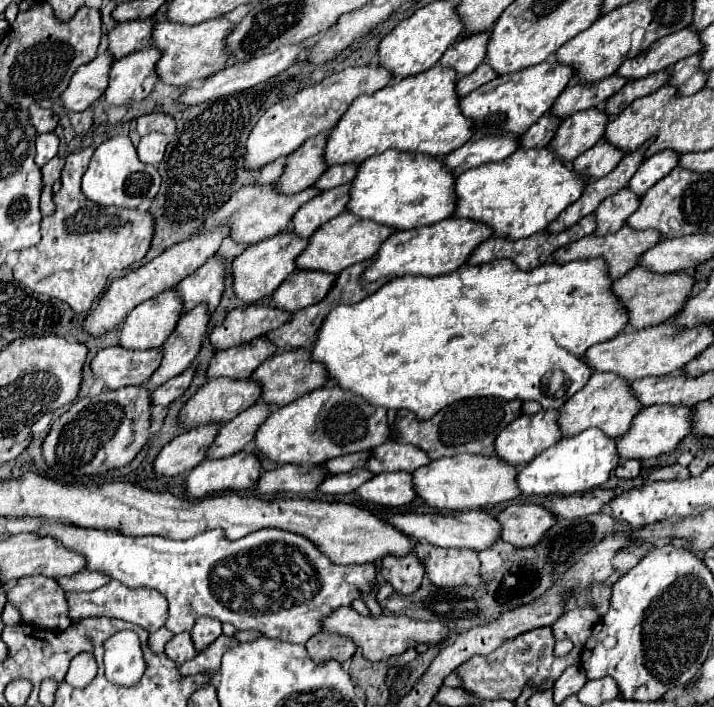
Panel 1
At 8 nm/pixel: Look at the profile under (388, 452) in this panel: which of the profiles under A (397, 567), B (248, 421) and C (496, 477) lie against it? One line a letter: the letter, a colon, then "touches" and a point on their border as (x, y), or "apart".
A: apart
B: apart
C: touches (420, 466)

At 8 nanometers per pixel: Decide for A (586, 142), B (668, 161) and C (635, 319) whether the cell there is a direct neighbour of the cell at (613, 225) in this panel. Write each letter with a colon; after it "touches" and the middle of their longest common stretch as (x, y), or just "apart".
A: apart
B: touches (632, 191)
C: apart

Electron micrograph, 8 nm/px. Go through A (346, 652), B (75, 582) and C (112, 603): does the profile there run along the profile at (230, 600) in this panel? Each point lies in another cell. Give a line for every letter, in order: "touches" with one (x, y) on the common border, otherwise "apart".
A: touches (311, 637)
B: touches (97, 572)
C: touches (146, 587)

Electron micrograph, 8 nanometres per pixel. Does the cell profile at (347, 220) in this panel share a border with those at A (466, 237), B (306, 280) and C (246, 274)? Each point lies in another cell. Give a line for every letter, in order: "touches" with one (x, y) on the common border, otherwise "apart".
A: touches (380, 244)
B: touches (317, 270)
C: touches (298, 255)

